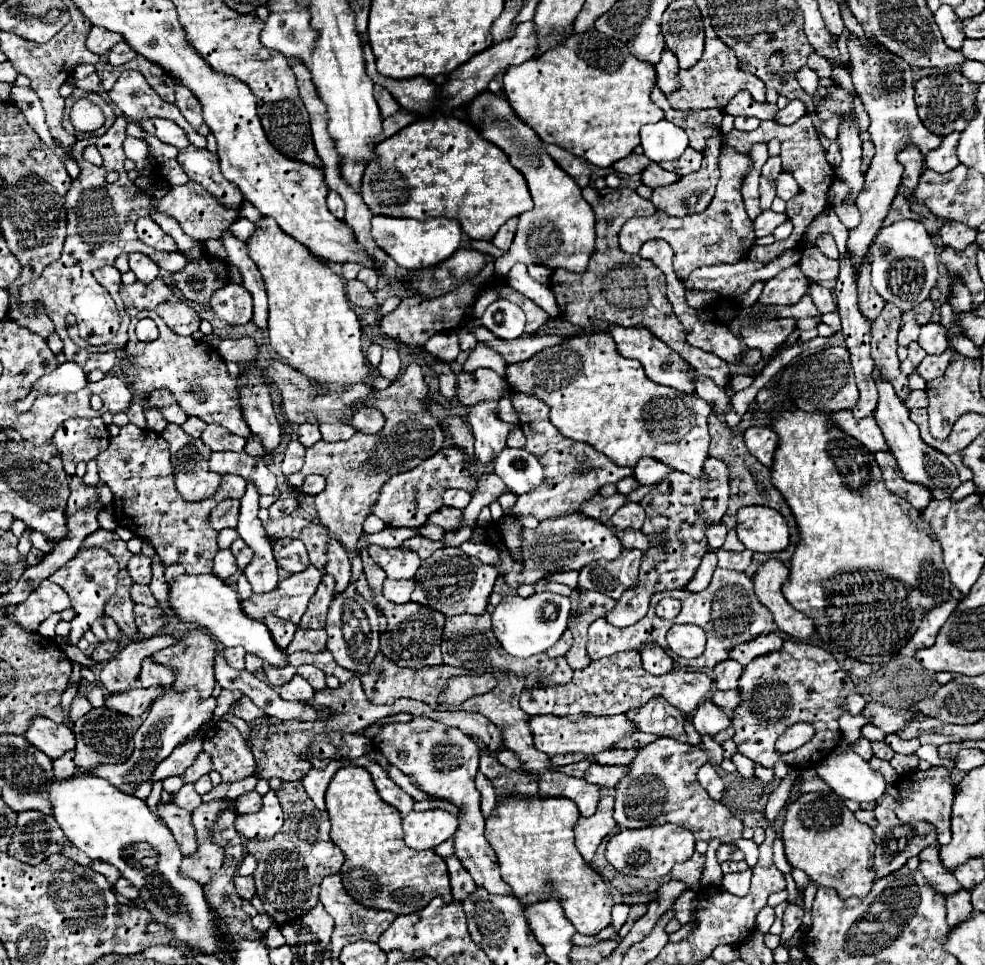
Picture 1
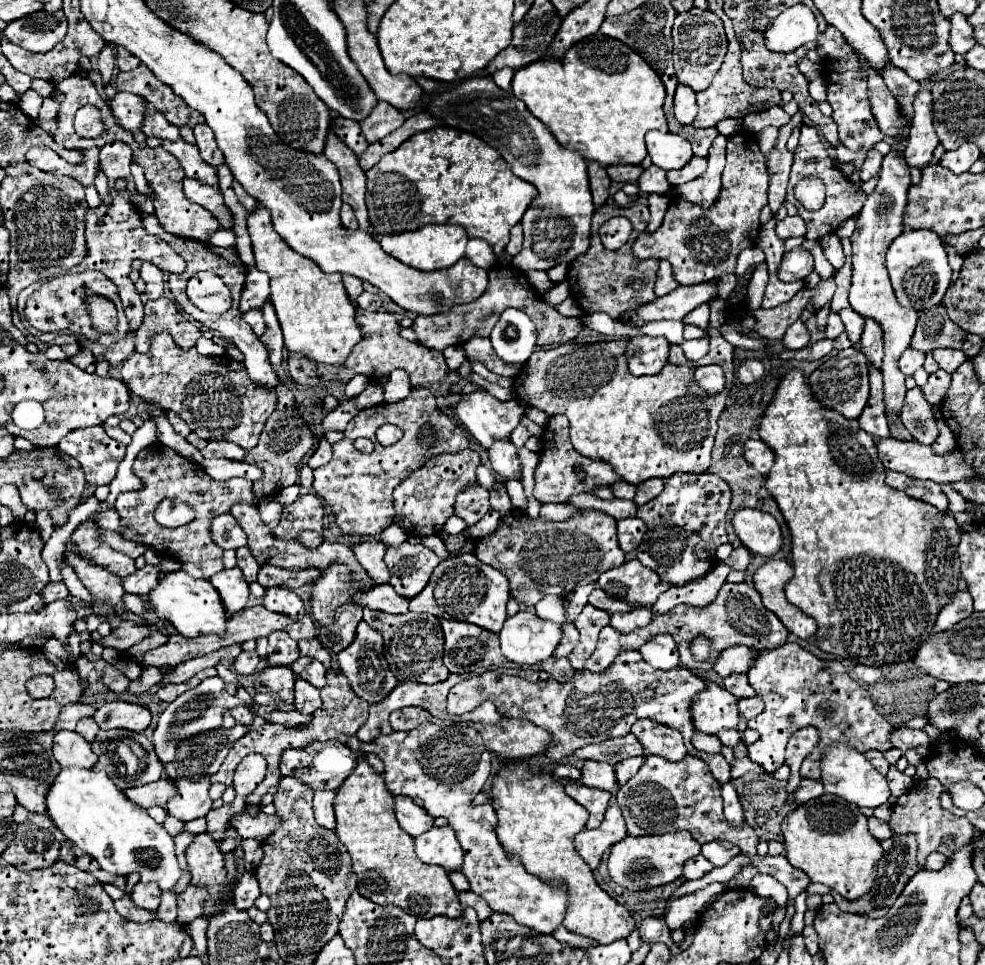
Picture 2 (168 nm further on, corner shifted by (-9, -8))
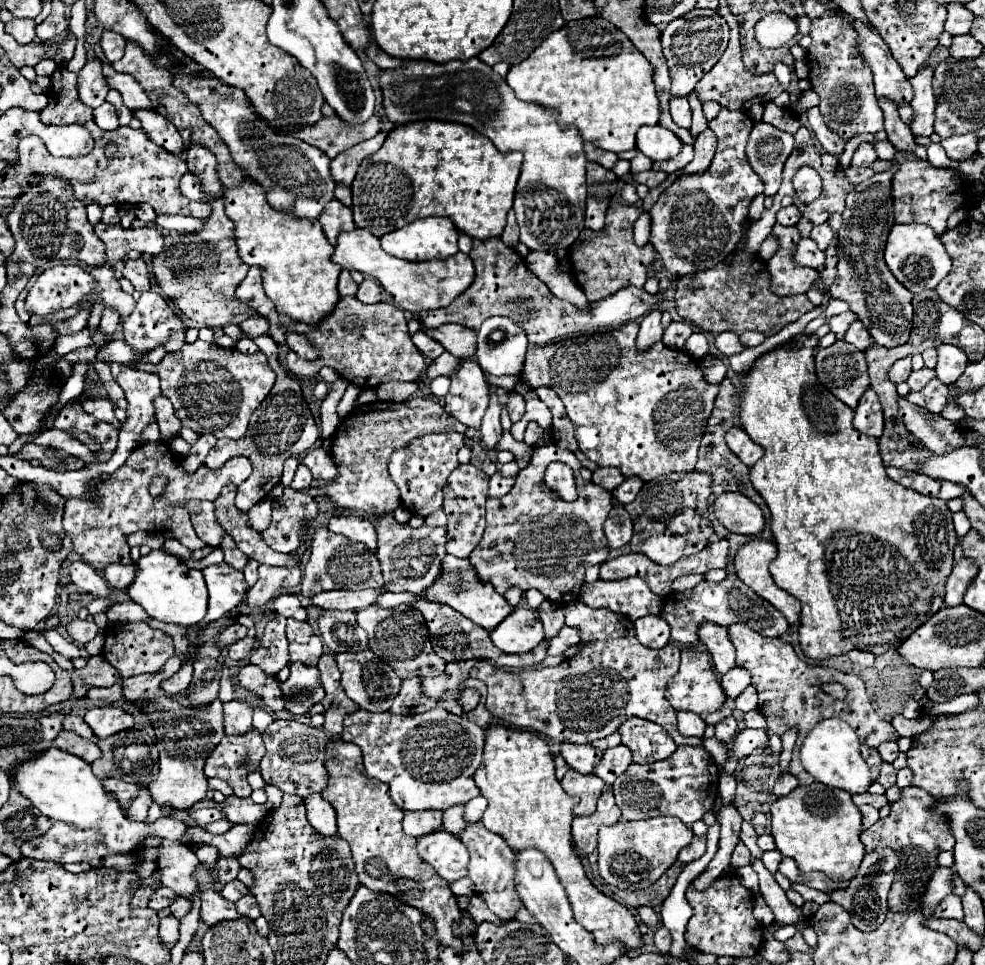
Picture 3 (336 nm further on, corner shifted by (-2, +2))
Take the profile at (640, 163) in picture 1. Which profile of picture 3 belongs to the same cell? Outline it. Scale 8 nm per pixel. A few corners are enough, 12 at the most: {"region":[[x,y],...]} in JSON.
{"region":[[600,148],[586,152],[586,158],[604,168],[618,162],[614,152]]}

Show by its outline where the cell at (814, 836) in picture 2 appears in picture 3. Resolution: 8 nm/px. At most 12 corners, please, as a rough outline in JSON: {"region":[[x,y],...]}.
{"region":[[798,786],[770,806],[776,848],[802,872],[860,868],[860,810],[846,790]]}

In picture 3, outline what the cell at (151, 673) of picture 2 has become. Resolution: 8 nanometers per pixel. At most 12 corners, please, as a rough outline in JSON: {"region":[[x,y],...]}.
{"region":[[120,680],[112,688],[92,688],[88,698],[114,704],[122,698]]}

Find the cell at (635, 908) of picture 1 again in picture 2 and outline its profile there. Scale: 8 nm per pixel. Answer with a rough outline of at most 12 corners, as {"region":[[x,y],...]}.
{"region":[[649,916],[641,920],[643,942],[673,944],[663,918]]}

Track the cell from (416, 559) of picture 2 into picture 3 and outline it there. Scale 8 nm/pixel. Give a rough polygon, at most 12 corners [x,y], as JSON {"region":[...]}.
{"region":[[374,518],[388,592],[424,594],[442,574],[446,526]]}

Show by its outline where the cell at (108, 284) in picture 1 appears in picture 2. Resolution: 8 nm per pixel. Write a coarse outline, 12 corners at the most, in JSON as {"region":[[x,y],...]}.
{"region":[[93,272],[45,282],[25,308],[29,324],[43,332],[91,330],[85,292],[109,296],[119,308],[117,338],[129,336],[113,280]]}

